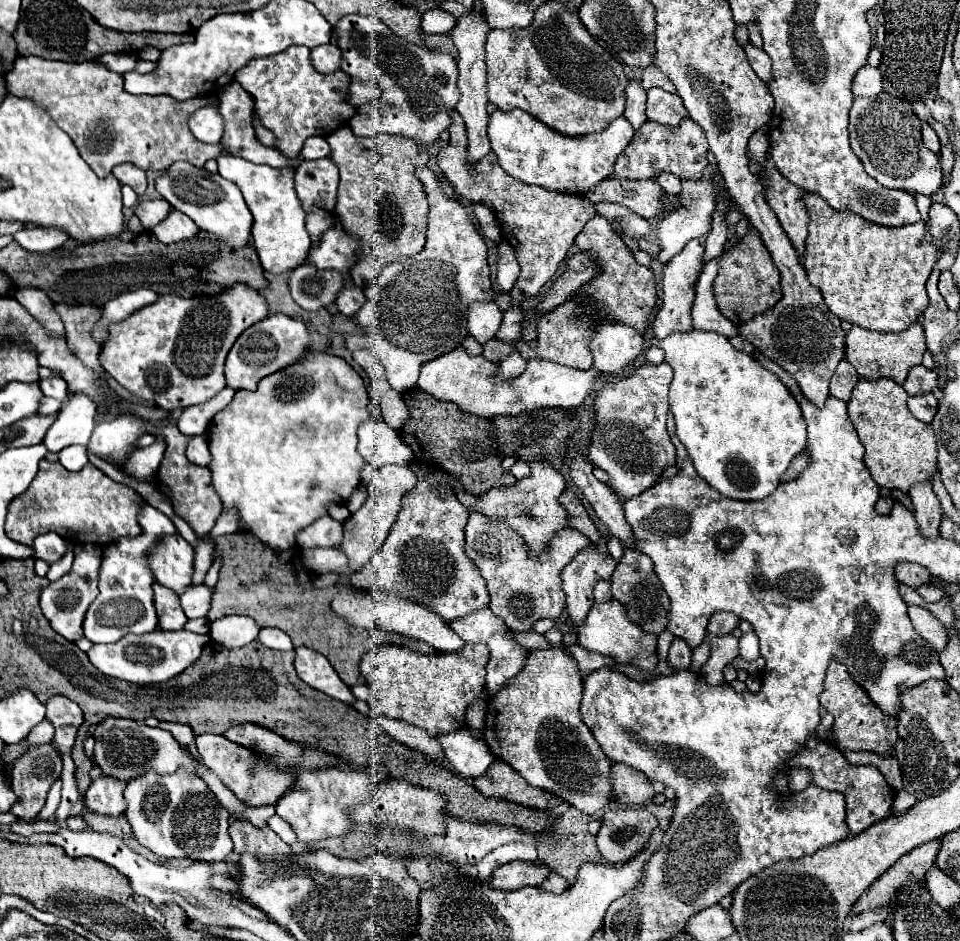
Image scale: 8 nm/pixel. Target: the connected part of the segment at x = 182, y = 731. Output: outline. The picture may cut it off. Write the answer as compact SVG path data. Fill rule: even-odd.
M159 722L159 728L171 732L175 736L177 742L181 742L181 746L185 748L193 748L195 746L195 734L191 732L191 728L187 728L185 724L177 724L177 722Z

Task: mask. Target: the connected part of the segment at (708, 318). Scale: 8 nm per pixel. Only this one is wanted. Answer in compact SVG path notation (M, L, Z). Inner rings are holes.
M717 258L703 266L699 282L695 286L695 302L693 302L693 326L697 330L711 330L723 334L727 338L737 334L737 328L719 312L711 284L717 276Z

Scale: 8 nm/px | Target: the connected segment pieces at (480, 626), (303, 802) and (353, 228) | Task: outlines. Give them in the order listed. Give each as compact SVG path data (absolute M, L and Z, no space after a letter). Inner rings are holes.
M481 608L481 612L473 612L463 616L461 620L451 620L449 626L453 628L453 632L457 632L457 636L465 642L465 644L479 644L483 642L489 648L489 662L487 662L486 688L488 697L493 697L509 680L513 680L523 664L527 662L527 656L531 654L529 648L521 646L515 638L515 632L507 628L507 624L503 624L503 620L499 620L499 616L495 616L489 608Z
M373 762L367 770L349 768L347 772L343 772L339 768L321 768L313 772L303 772L299 776L301 782L297 778L295 786L289 792L285 792L285 796L277 802L277 814L291 824L301 842L343 836L347 828L347 800L351 800L351 804L369 800L377 782L381 782L381 778L387 776L385 772L387 770L381 762Z
M341 126L337 132L327 136L331 146L329 158L339 168L341 184L337 194L337 216L359 244L359 260L351 268L355 286L367 288L369 282L377 280L383 266L409 258L425 248L427 230L427 198L421 182L415 178L415 168L425 166L429 154L417 142L403 136L369 136L355 138L349 126Z

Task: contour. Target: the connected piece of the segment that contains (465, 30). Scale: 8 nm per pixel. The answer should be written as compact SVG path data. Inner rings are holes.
M471 10L467 14L463 14L457 20L457 26L451 30L451 38L455 42L457 48L457 68L459 68L459 90L461 90L461 102L457 104L457 112L461 114L461 118L465 120L467 126L467 138L469 138L469 160L481 160L483 156L487 156L487 152L491 152L489 148L489 138L487 138L487 84L485 84L485 76L487 76L487 68L485 68L485 38L491 32L491 28L487 28L487 20L483 20L483 10Z

